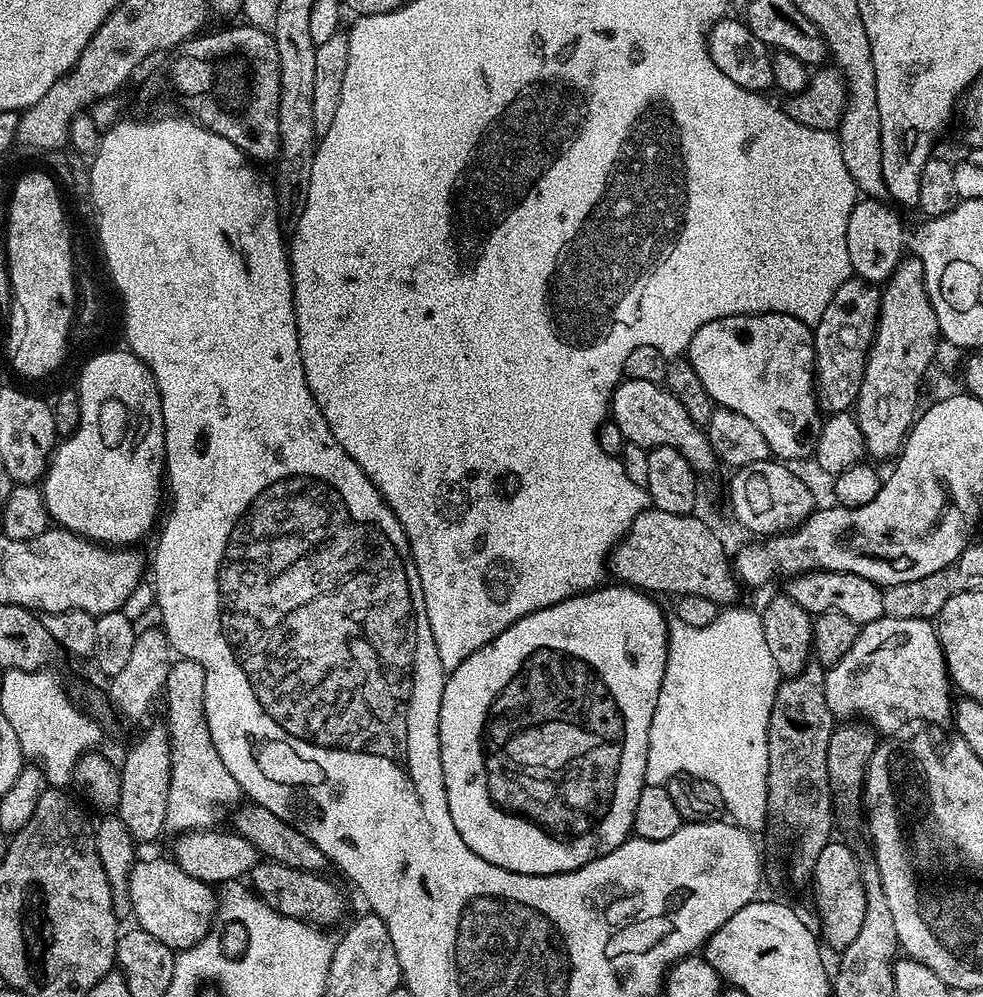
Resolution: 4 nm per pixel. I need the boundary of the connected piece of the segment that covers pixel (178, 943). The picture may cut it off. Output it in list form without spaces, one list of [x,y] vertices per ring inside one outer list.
[[[137,859],[130,870],[130,902],[135,923],[146,934],[154,934],[167,948],[192,948],[209,935],[212,919],[218,916],[218,892],[215,887],[198,878],[190,878],[186,870],[178,867],[175,859]]]

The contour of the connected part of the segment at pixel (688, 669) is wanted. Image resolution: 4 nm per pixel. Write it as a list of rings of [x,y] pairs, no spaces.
[[[728,606],[709,625],[695,628],[673,619],[668,626],[666,674],[658,694],[658,706],[650,722],[645,784],[667,785],[674,775],[705,779],[721,791],[724,811],[735,823],[760,834],[768,815],[768,723],[781,682],[778,666],[766,647],[760,612]]]

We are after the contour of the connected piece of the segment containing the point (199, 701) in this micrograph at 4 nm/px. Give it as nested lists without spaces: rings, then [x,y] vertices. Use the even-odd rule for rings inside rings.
[[[176,658],[168,665],[166,682],[162,693],[162,704],[168,711],[166,727],[168,730],[168,741],[170,742],[170,762],[172,773],[170,774],[170,794],[166,802],[165,833],[179,834],[182,832],[194,832],[197,830],[208,830],[220,820],[224,808],[231,809],[239,805],[242,793],[238,782],[234,782],[234,774],[226,770],[222,758],[218,758],[218,750],[214,746],[214,738],[210,738],[210,726],[206,722],[206,670],[198,666],[198,662]]]

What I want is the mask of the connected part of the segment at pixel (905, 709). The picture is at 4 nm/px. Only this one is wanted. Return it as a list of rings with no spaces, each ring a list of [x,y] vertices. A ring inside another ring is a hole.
[[[882,615],[874,622],[863,625],[846,658],[825,671],[824,685],[826,706],[830,706],[833,717],[859,718],[871,724],[880,734],[899,733],[896,731],[900,728],[900,716],[905,716],[908,720],[940,724],[954,712],[954,688],[948,679],[948,663],[944,660],[944,651],[932,620],[890,618]]]

